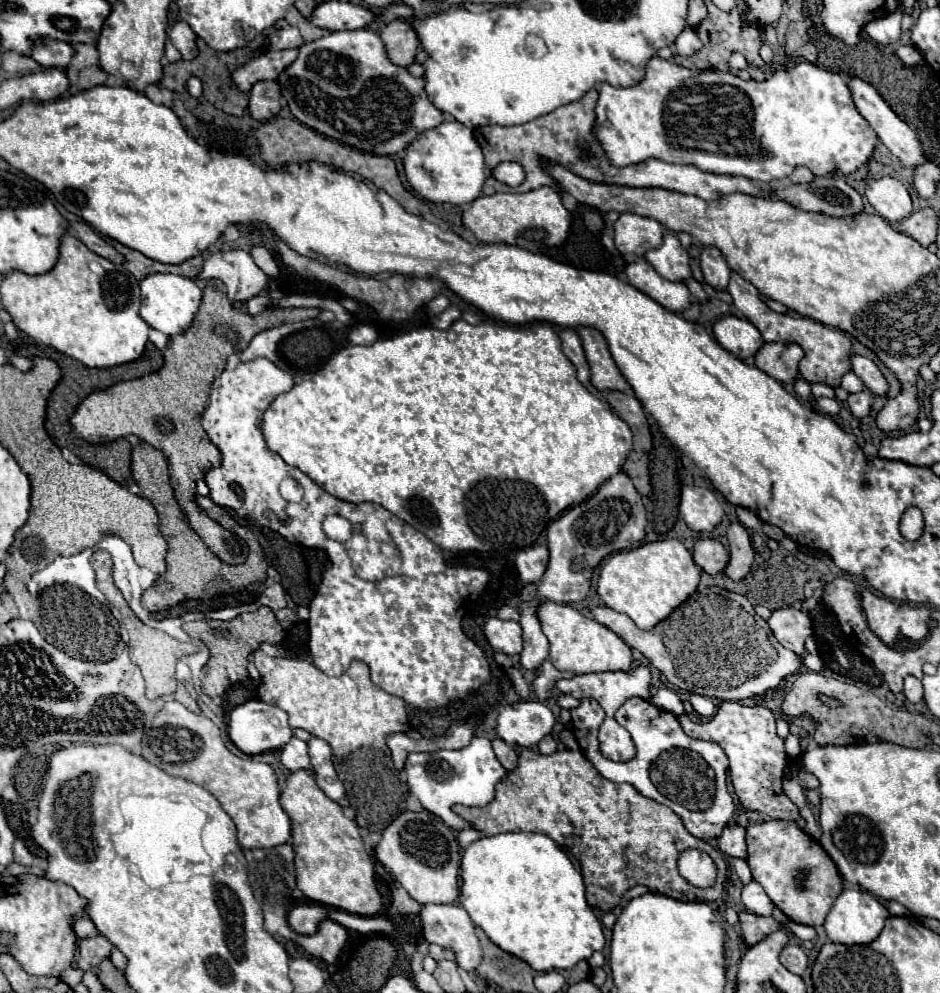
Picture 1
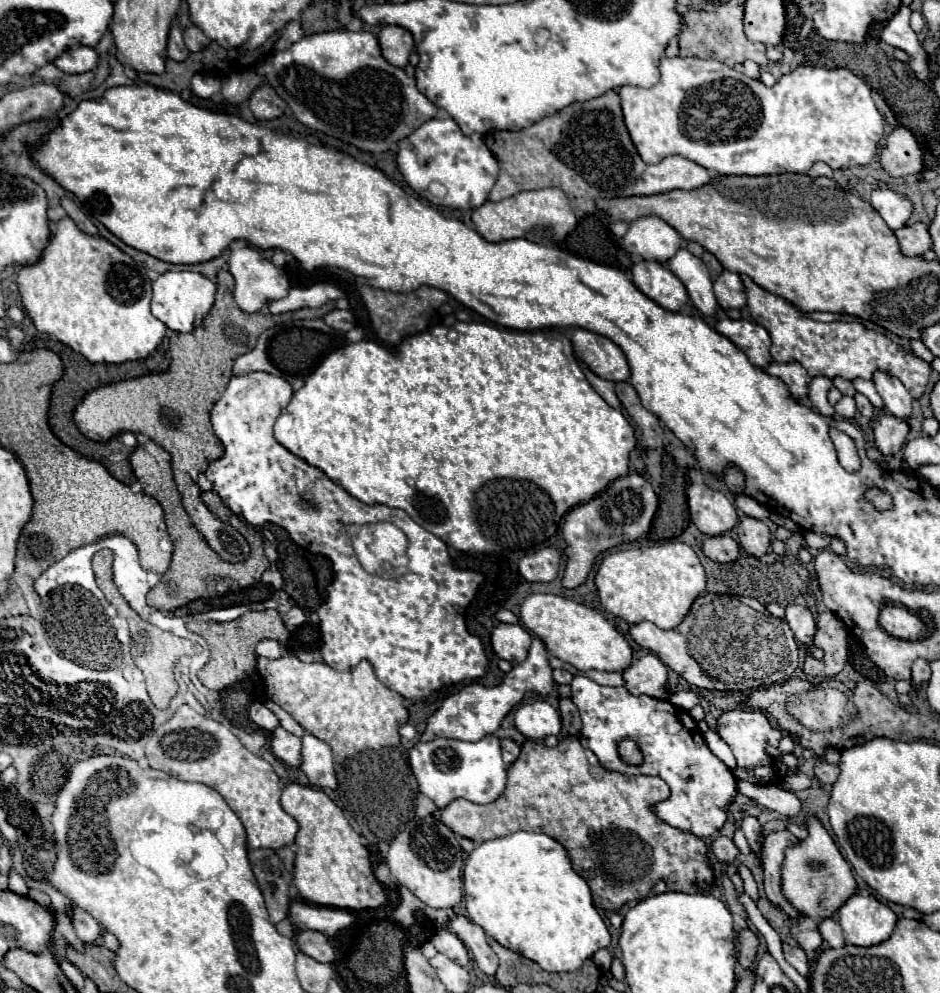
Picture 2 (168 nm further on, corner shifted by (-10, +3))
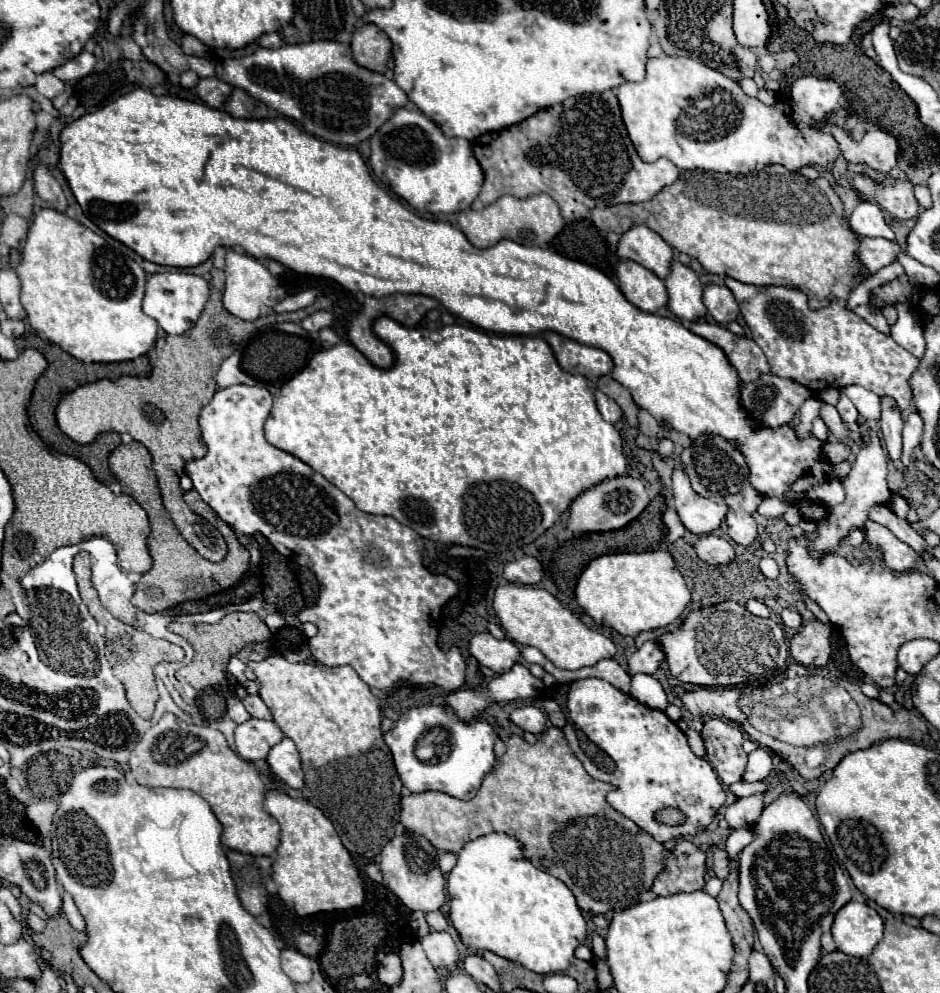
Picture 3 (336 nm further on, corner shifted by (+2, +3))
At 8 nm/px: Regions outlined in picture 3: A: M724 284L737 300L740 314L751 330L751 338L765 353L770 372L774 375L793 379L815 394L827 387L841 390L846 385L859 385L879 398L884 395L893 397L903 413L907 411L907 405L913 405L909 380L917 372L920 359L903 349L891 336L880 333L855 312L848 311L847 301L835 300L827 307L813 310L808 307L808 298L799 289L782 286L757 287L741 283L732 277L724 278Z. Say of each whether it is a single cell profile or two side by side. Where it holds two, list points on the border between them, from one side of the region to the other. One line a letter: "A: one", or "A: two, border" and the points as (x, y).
A: one

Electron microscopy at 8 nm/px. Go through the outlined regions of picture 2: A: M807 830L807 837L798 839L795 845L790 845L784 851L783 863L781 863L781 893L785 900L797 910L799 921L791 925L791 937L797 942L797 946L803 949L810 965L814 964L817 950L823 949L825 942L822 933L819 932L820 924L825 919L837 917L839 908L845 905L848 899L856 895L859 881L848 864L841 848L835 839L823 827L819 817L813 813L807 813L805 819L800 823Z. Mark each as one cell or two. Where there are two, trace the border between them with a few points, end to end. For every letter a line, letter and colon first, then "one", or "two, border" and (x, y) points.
A: one

